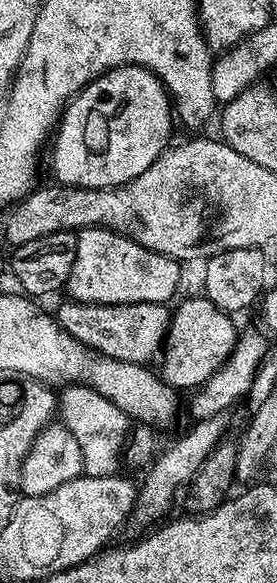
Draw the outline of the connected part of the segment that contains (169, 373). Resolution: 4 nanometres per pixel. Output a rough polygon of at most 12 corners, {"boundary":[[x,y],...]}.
{"boundary":[[205,296],[174,307],[159,377],[194,391],[225,364],[236,319]]}

